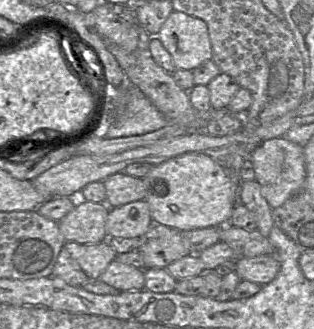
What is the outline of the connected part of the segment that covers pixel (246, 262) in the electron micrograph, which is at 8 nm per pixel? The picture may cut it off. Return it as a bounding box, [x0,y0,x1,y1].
[234,255,281,286]

